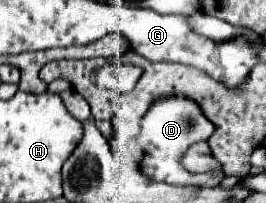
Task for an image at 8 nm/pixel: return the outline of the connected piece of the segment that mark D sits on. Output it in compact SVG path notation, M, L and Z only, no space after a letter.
M169 97L163 101L157 101L151 105L151 109L145 113L141 121L141 135L137 139L139 145L143 145L143 157L141 157L141 171L151 177L153 181L163 181L169 185L199 185L199 187L217 187L223 179L223 173L205 173L205 175L193 175L181 169L179 157L187 151L189 145L197 141L207 141L213 133L211 121L203 117L201 109L187 101L185 97Z

